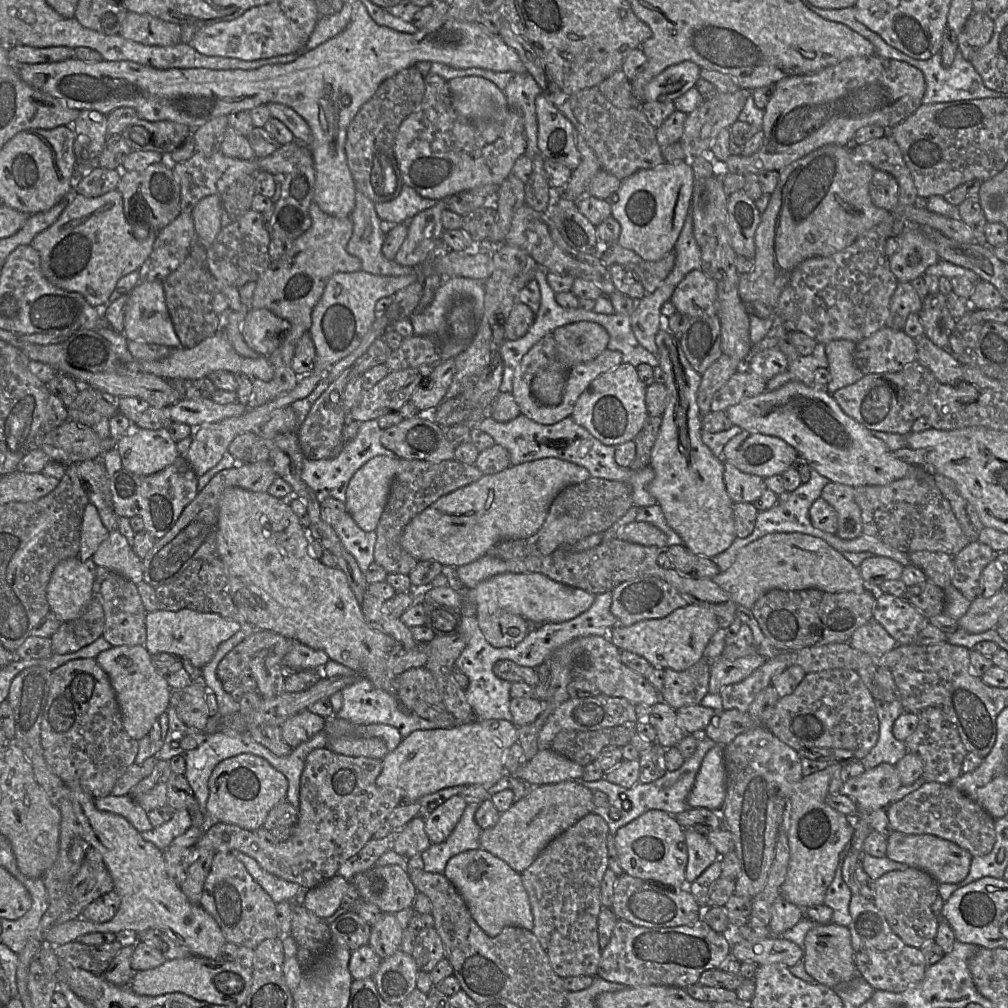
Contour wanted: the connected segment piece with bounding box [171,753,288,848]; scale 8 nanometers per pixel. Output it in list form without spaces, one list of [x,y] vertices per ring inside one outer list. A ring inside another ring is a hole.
[[[240,754],[220,762],[213,770],[209,780],[209,798],[207,800],[207,814],[204,816],[202,827],[191,826],[183,835],[176,837],[171,846],[181,848],[193,847],[205,831],[217,823],[226,823],[239,826],[248,831],[262,828],[271,809],[278,803],[287,800],[288,780],[265,759],[253,754]]]

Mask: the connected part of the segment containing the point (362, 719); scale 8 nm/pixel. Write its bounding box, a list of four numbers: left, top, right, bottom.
[335,677,441,738]

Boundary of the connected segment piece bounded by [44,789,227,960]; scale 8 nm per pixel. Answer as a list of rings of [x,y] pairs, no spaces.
[[[80,789],[70,791],[74,812],[82,828],[82,837],[101,854],[121,903],[116,915],[107,922],[94,923],[77,918],[53,926],[45,934],[45,943],[60,946],[77,941],[89,933],[125,935],[156,928],[178,945],[187,947],[194,956],[221,960],[227,940],[220,926],[201,905],[191,903],[169,877],[164,852],[143,839],[141,833],[123,816],[97,809],[95,797]]]

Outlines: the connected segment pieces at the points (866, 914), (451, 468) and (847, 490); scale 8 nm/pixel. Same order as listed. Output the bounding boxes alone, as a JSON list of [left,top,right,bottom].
[[842,845,928,992],[374,459,483,575],[821,481,863,540]]

